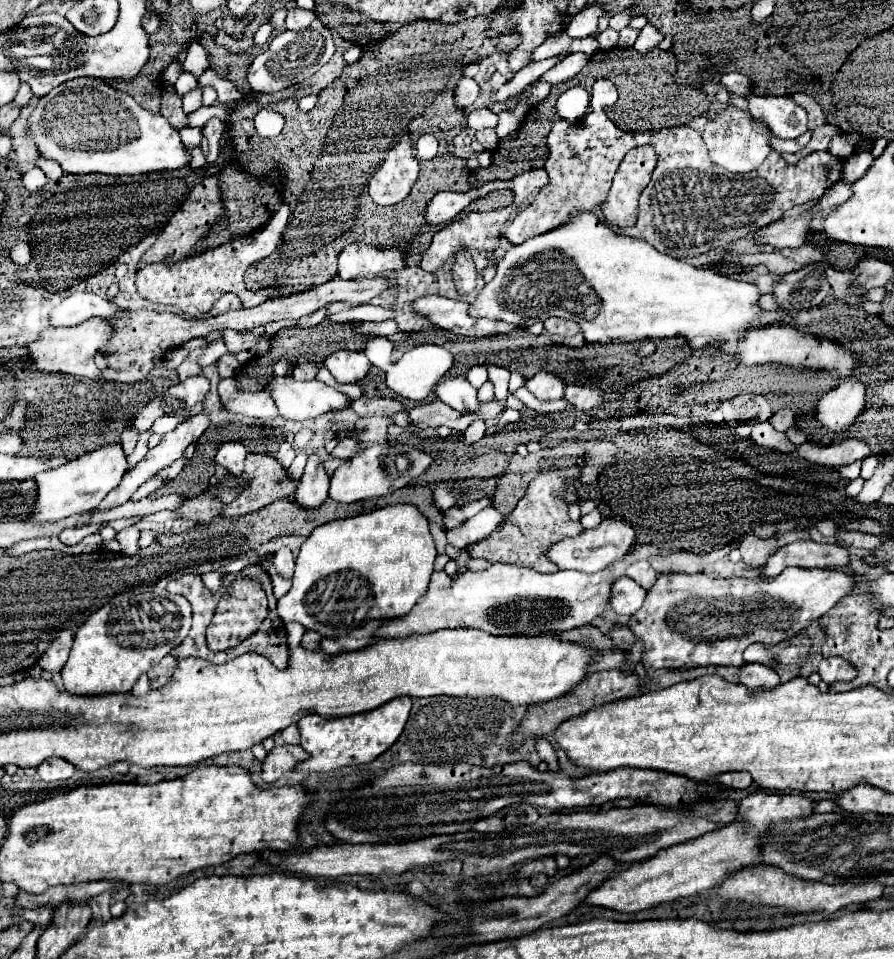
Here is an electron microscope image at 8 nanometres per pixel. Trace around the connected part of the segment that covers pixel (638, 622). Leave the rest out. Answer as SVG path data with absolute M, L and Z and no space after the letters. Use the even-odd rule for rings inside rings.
M785 568L775 578L721 578L709 574L661 574L639 612L627 620L627 628L643 642L641 662L653 670L691 670L699 666L741 666L743 650L753 644L781 644L801 634L811 622L829 612L853 590L853 576L821 568Z

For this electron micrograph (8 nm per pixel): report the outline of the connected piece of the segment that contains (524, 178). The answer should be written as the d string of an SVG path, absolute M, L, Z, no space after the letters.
M543 168L521 172L521 174L513 176L511 180L495 180L493 182L495 190L509 188L513 192L513 204L525 204L527 196L537 194L539 188L543 188L545 184L547 184L547 172Z

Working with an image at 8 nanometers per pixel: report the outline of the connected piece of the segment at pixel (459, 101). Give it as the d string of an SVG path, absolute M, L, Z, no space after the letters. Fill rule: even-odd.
M463 78L455 90L455 104L459 108L467 108L471 106L479 96L479 86L473 78Z

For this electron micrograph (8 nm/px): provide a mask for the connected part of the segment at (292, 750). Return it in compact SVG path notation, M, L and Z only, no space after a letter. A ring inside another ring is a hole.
M275 746L271 752L267 752L265 760L263 760L263 774L261 778L269 784L273 784L279 776L283 776L285 772L293 770L297 766L297 762L305 760L307 754L301 746Z

